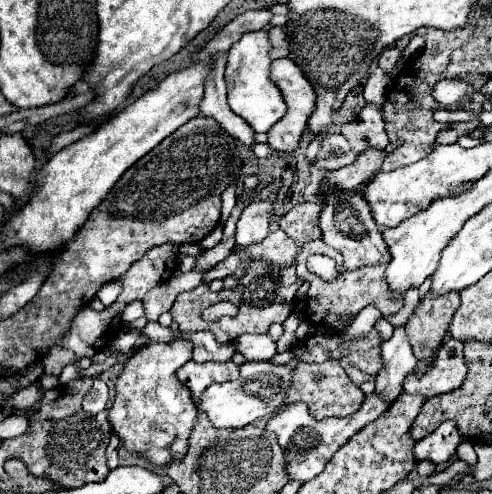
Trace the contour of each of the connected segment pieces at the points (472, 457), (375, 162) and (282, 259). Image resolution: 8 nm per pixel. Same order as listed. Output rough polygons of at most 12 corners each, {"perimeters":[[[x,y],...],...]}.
{"perimeters":[[[462,442],[456,456],[468,464],[476,464],[476,452],[470,442]],[[364,150],[350,166],[328,172],[326,180],[356,190],[380,170],[384,150]],[[272,222],[268,236],[248,256],[288,268],[298,246]]]}

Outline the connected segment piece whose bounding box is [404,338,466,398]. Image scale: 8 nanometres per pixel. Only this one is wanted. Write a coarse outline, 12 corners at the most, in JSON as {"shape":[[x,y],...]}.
{"shape":[[446,338],[432,368],[404,392],[430,398],[460,388],[462,342]]}

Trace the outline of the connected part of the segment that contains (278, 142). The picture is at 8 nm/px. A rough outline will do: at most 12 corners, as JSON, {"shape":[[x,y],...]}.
{"shape":[[290,58],[274,60],[270,74],[288,112],[268,130],[276,152],[298,148],[316,92]]}

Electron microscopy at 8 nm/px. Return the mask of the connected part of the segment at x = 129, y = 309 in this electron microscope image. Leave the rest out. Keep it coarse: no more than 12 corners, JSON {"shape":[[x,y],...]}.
{"shape":[[140,302],[126,306],[124,322],[134,322],[144,316]]}

